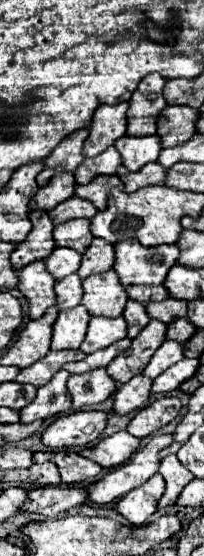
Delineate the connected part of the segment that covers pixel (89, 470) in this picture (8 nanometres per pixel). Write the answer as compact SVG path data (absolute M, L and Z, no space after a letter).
M36 452L34 462L42 464L46 460L54 462L60 470L60 476L62 476L62 484L78 484L78 482L84 482L88 478L94 478L102 472L100 464L76 454L76 452Z

